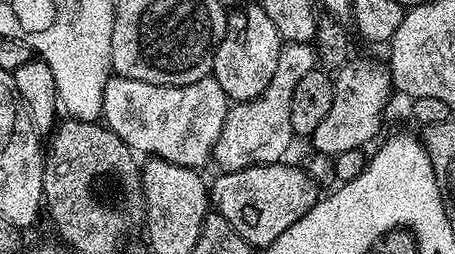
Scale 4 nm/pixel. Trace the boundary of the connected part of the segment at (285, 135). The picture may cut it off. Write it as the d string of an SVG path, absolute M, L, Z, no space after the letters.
M288 42L278 54L278 70L270 78L270 86L253 100L233 103L226 114L222 134L212 147L212 160L217 169L233 172L259 164L275 164L278 153L294 139L290 126L290 102L294 102L294 86L314 71L318 64L316 49L311 43Z

